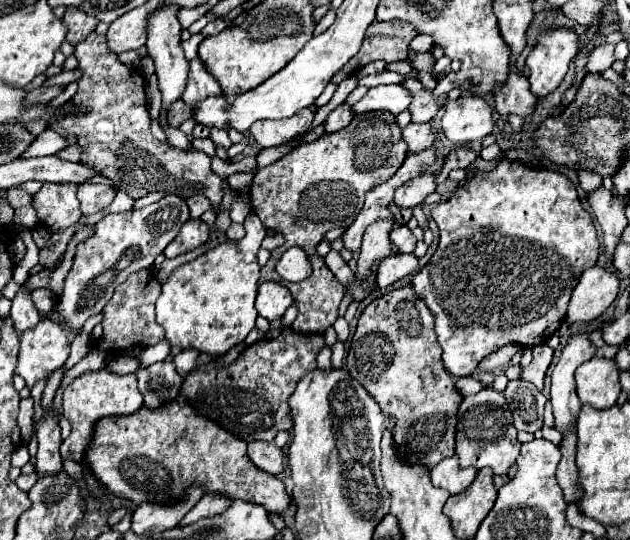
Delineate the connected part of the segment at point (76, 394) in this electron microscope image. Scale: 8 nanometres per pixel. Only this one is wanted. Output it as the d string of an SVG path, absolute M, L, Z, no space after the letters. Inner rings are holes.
M107 367L75 377L67 385L67 389L63 391L63 417L67 417L71 423L71 435L61 445L61 457L63 459L75 459L75 461L85 465L85 481L87 481L91 493L95 493L95 497L105 505L109 505L109 499L97 489L97 481L95 481L91 469L87 467L87 463L83 461L85 449L93 437L93 427L101 417L129 415L129 413L135 413L137 409L141 409L141 405L143 405L143 397L137 389L137 377L133 373L131 375L117 375L117 373L109 371Z

